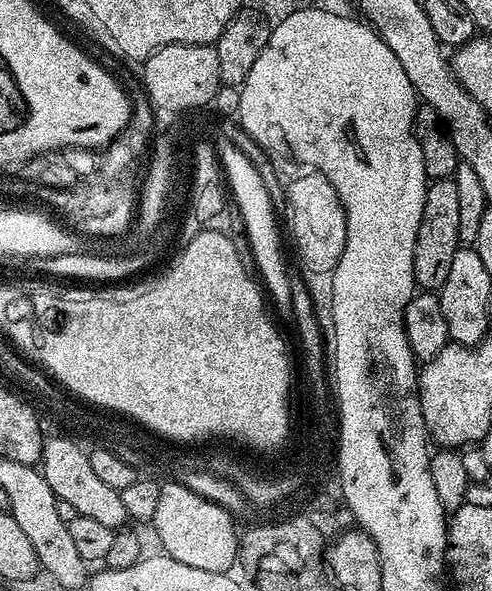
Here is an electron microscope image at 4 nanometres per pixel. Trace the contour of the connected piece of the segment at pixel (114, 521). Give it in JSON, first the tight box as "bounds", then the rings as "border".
{"bounds":[41,437,129,531],"border":[[[48,437],[43,443],[41,459],[43,479],[53,488],[56,498],[73,504],[81,516],[89,516],[89,520],[98,520],[105,528],[116,531],[126,527],[129,522],[125,505],[121,502],[120,491],[109,488],[96,474],[89,464],[89,453],[79,442],[73,439]]]}

